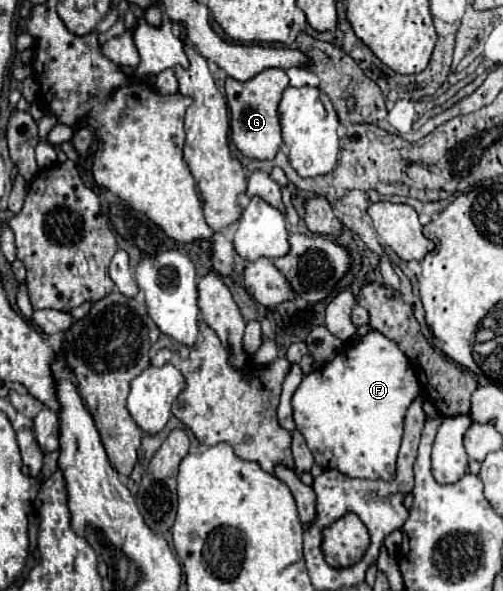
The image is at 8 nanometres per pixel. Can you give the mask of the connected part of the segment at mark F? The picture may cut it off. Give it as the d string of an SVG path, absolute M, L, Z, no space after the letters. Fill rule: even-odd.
M372 330L360 340L346 342L344 348L330 360L326 366L320 366L306 374L292 396L294 422L300 434L306 438L308 448L314 456L314 462L322 468L336 468L338 472L350 478L368 478L368 480L394 480L396 476L396 456L404 430L404 416L410 404L422 398L424 412L428 418L436 418L436 408L426 398L420 388L420 382L406 358L406 354L398 348L396 342L386 338L382 332Z

